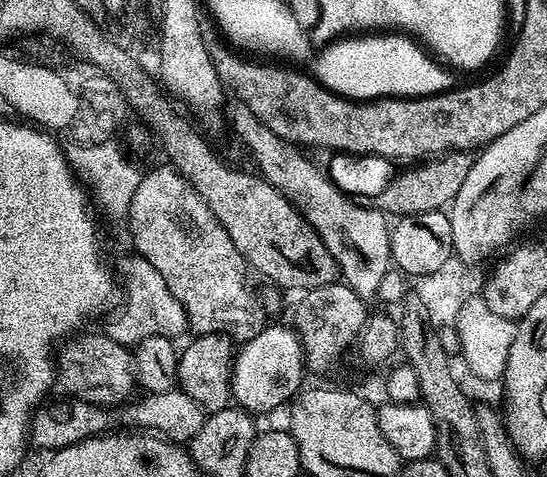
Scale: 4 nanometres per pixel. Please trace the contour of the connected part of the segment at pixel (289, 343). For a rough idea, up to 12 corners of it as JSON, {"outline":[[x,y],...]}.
{"outline":[[266,325],[236,351],[232,401],[288,403],[306,369],[297,331]]}

